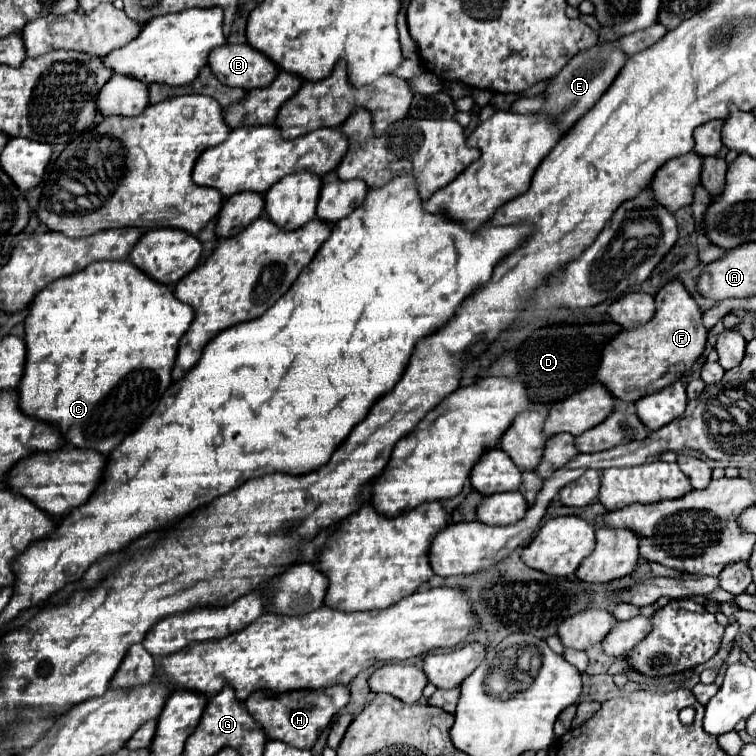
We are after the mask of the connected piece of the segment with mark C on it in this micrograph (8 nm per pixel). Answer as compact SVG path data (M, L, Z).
M129 260L93 262L85 270L63 276L41 290L25 318L27 364L19 392L19 406L25 414L55 422L67 444L109 454L121 438L127 438L153 414L165 390L173 382L171 372L177 346L195 318L195 310L179 302L169 286L153 282Z

